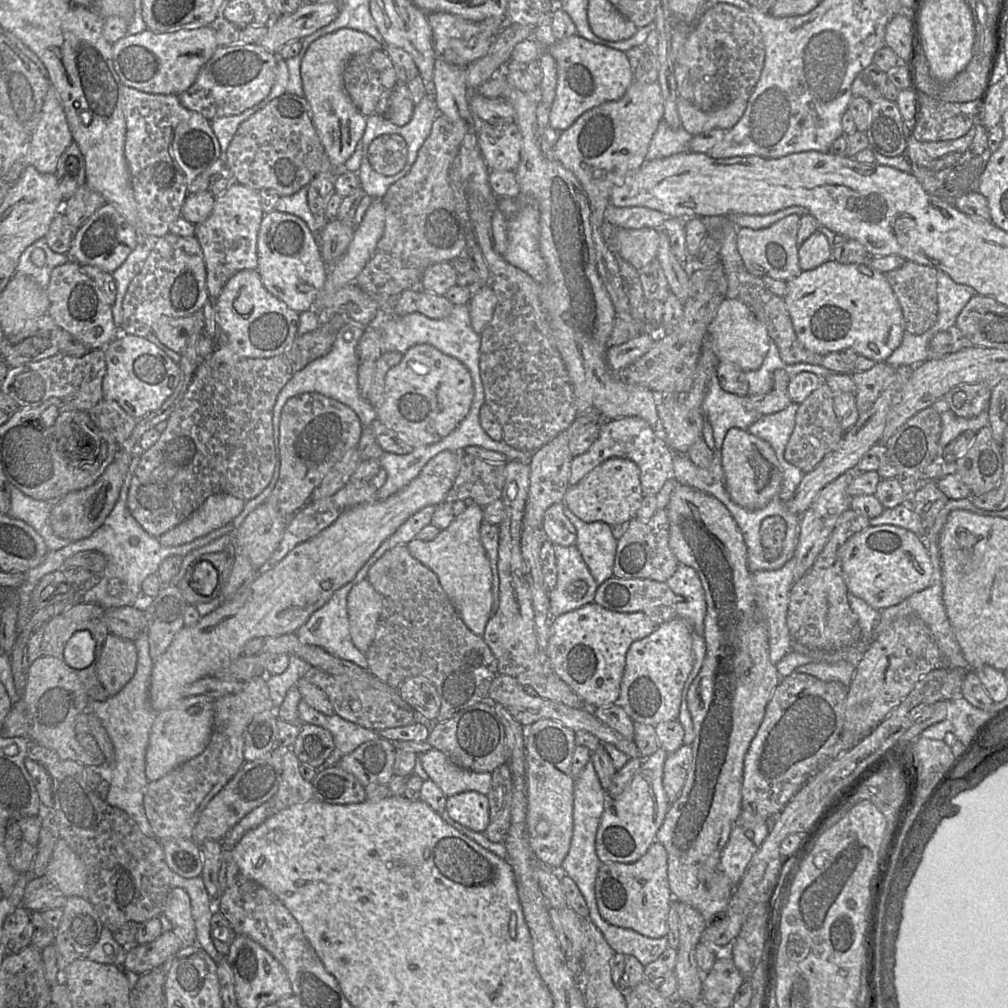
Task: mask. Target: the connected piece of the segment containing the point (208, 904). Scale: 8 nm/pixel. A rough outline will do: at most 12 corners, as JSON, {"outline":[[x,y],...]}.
{"outline":[[172,871],[171,888],[190,897],[196,942],[217,963],[211,940],[215,910],[202,876],[184,878]]}

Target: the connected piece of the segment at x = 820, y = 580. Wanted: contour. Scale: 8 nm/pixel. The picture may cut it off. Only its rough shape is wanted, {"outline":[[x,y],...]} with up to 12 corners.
{"outline":[[844,511],[789,594],[793,643],[834,651],[860,638],[842,547],[869,526]]}

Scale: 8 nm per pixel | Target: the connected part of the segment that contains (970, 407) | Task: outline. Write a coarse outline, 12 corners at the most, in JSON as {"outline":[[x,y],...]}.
{"outline":[[960,384],[943,399],[957,416],[973,418],[986,409],[992,386]]}

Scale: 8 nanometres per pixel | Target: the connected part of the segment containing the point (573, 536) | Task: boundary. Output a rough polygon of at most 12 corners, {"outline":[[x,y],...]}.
{"outline":[[563,502],[544,514],[545,538],[562,546],[576,545],[574,525]]}

